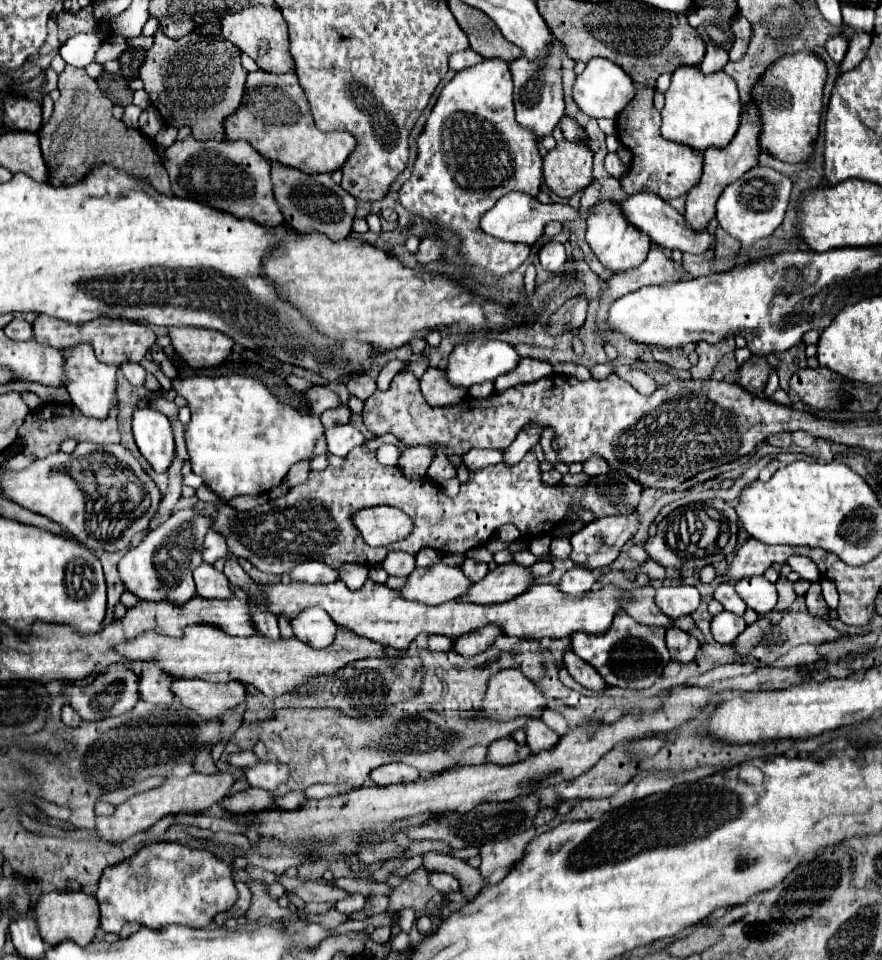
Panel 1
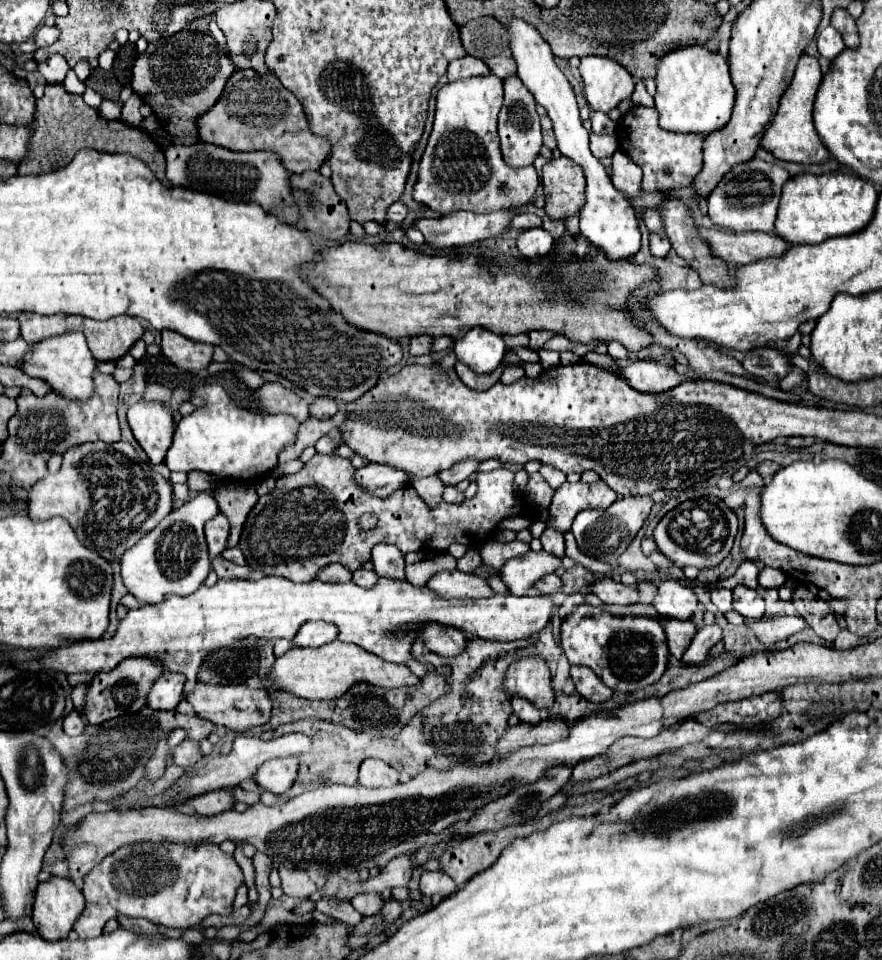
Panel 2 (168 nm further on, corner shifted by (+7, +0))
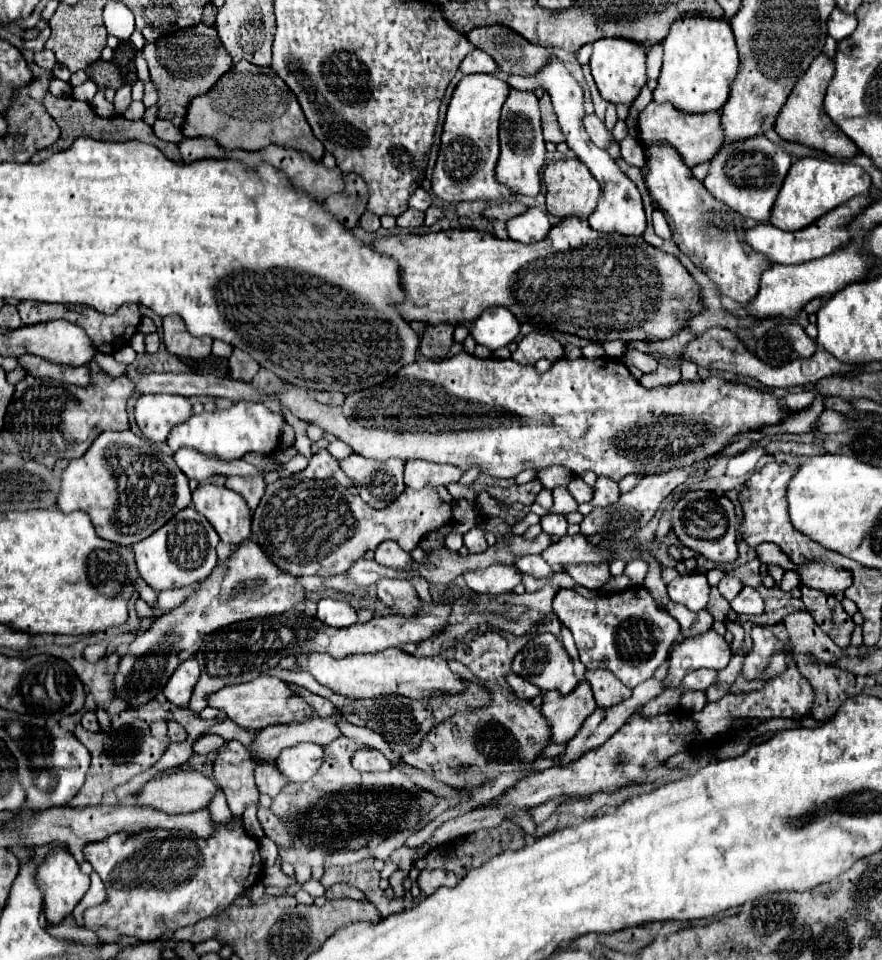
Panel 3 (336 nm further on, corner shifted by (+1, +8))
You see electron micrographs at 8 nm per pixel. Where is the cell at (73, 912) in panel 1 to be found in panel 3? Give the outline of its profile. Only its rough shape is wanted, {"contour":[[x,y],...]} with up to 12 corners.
{"contour":[[66,848],[38,866],[44,916],[62,922],[90,888]]}

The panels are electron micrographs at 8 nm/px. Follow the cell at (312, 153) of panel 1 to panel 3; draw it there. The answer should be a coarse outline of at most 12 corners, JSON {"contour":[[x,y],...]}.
{"contour":[[234,64],[190,100],[182,134],[322,160],[288,86]]}

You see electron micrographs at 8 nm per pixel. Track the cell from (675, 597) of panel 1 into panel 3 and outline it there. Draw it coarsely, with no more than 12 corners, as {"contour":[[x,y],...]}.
{"contour":[[704,574],[678,576],[668,584],[672,602],[704,610],[710,584]]}

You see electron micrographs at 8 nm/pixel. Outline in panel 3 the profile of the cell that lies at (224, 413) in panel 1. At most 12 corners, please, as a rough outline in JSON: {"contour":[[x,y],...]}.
{"contour":[[242,400],[172,428],[174,452],[220,460],[270,454],[284,416]]}

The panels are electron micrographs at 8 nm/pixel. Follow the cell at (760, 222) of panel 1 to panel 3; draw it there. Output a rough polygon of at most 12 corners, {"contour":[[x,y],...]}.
{"contour":[[764,134],[724,144],[704,186],[768,222],[792,164]]}

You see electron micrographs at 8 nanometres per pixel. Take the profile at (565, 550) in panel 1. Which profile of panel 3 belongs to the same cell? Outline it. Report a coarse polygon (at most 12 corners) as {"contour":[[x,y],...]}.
{"contour":[[544,514],[540,526],[556,538],[566,536],[568,522],[560,514]]}

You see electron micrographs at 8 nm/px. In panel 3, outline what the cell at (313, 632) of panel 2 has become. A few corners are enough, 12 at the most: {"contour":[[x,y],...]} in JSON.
{"contour":[[324,598],[318,620],[344,628],[358,622],[348,602]]}

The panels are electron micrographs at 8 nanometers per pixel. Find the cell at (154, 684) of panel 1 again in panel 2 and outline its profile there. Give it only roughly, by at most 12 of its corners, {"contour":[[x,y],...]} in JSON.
{"contour":[[164,670],[148,692],[148,706],[174,710],[186,678]]}

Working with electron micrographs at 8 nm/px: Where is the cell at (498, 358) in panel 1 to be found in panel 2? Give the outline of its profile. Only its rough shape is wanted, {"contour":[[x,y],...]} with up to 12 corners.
{"contour":[[482,328],[454,342],[458,362],[476,374],[494,372],[506,346]]}

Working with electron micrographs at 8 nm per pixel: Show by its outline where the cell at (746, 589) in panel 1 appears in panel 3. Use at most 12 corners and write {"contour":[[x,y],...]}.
{"contour":[[744,586],[730,602],[736,614],[762,614],[764,600]]}

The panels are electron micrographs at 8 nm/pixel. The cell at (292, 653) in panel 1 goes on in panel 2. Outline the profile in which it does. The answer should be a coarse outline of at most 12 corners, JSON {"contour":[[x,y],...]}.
{"contour":[[356,644],[290,648],[266,678],[308,700],[354,682],[414,686],[404,666]]}

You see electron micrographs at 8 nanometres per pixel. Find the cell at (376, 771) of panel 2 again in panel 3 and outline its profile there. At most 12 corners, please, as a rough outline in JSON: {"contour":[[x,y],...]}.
{"contour":[[358,750],[352,766],[360,772],[386,772],[390,760],[378,750]]}

